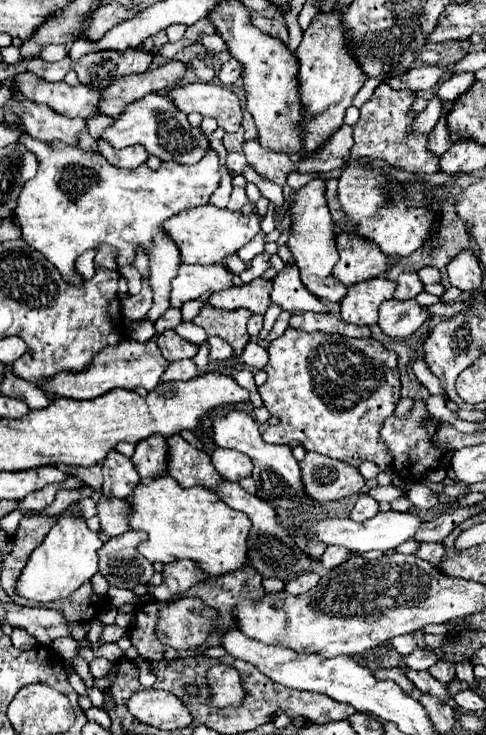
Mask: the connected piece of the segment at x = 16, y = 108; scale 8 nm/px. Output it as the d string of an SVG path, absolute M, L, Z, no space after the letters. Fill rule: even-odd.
M12 98L6 106L22 118L26 132L44 144L62 142L66 146L78 146L78 134L86 132L84 120L60 116L44 104Z

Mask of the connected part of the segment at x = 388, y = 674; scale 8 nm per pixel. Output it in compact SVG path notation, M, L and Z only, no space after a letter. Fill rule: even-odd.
M382 668L382 670L378 670L378 672L374 672L374 676L378 678L378 680L394 680L408 696L412 696L412 698L420 698L422 696L422 692L408 680L408 676L406 676L406 670L404 668Z

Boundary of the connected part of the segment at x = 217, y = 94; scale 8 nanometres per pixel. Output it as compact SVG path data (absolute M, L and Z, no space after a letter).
M208 82L182 84L170 90L168 96L172 96L172 100L176 100L176 106L186 114L200 112L202 116L216 118L218 126L222 126L226 132L240 130L242 106L238 96L226 86Z

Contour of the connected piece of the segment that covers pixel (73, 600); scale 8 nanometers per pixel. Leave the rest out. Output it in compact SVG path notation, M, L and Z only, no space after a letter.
M88 582L88 584L82 584L72 596L49 602L44 604L44 606L62 612L64 617L68 618L70 622L80 622L80 620L82 620L82 622L88 622L88 620L92 620L100 610L104 610L106 602L100 602L100 598L96 598L96 596L92 594L90 582Z

